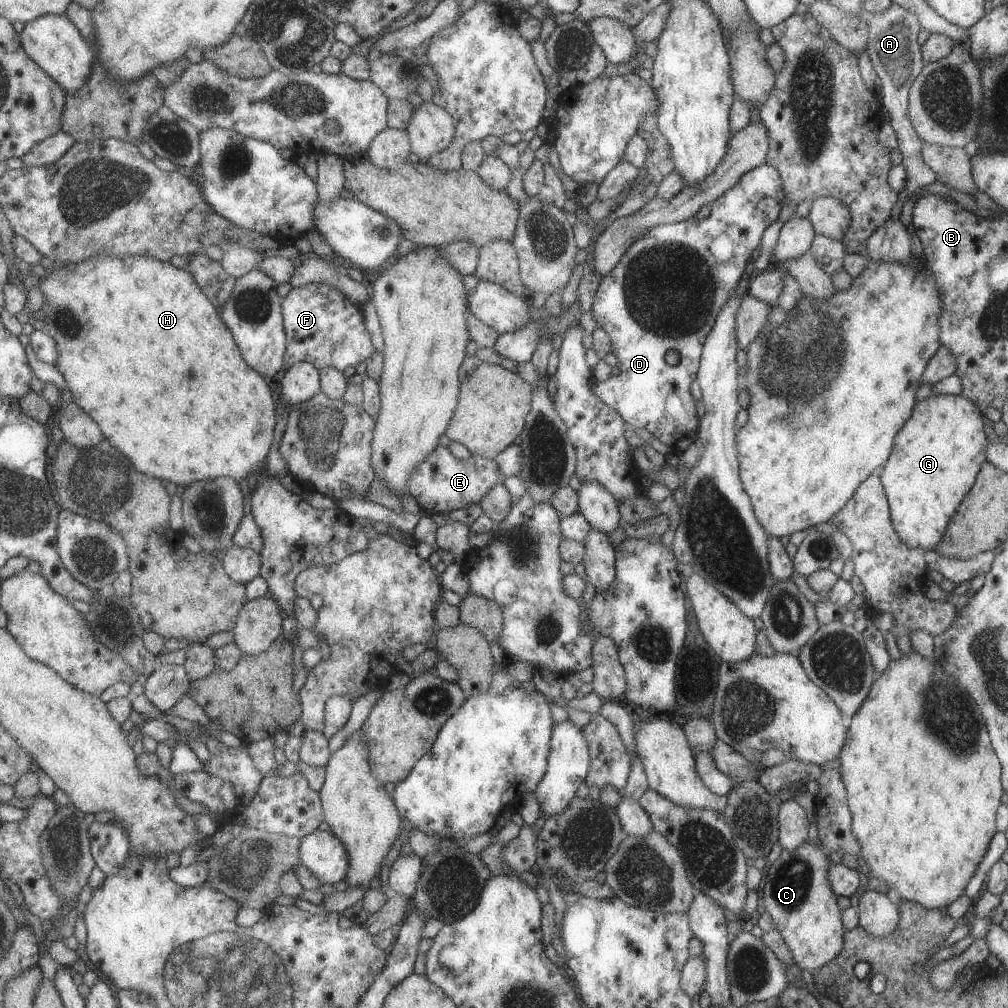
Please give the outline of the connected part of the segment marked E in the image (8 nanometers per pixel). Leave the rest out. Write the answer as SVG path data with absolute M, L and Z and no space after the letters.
M437 445L417 466L412 468L406 485L408 494L416 498L418 508L425 514L445 514L457 508L466 508L469 504L479 504L479 501L491 490L491 487L502 484L505 478L499 470L495 459L486 459L482 456L471 455L467 459L457 459L451 455L447 447Z

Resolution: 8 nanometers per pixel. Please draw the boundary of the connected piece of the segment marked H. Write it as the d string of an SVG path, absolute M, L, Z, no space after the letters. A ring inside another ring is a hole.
M99 255L83 262L57 264L57 266L59 268L53 271L46 270L46 275L40 278L38 286L44 297L43 307L38 315L42 315L40 318L45 324L44 330L57 341L59 356L55 365L66 378L73 402L99 424L111 444L125 456L129 456L139 472L182 487L198 480L211 480L217 477L231 477L233 480L241 481L253 470L258 475L264 472L260 466L273 442L276 402L273 402L263 377L244 361L218 310L191 273L179 270L171 262L163 262L145 255L122 257Z

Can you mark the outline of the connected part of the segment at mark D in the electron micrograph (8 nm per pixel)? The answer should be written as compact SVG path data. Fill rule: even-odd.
M763 163L761 166L755 167L743 174L743 176L740 176L729 190L726 190L719 198L713 199L709 204L710 213L706 218L697 219L695 217L689 217L678 223L655 225L645 230L642 235L639 235L627 247L624 255L620 256L619 262L617 262L605 276L602 276L599 281L592 302L592 315L596 320L596 326L602 328L608 334L611 343L610 352L615 355L617 361L616 366L619 369L619 373L614 377L608 377L601 383L592 379L592 391L601 402L604 402L609 408L612 408L617 414L620 414L624 422L631 424L634 429L643 428L643 430L647 430L649 434L652 434L653 438L657 438L663 444L667 444L670 458L683 452L683 450L687 450L687 446L696 439L700 418L697 417L697 413L695 413L696 400L693 399L693 396L689 393L689 384L696 378L705 337L713 326L716 314L720 311L727 297L734 291L736 284L741 280L743 270L745 270L745 264L750 260L753 250L760 245L764 230L773 221L777 220L777 214L779 214L779 210L781 210L783 204L784 190L782 189L782 180L780 179L779 173L774 168ZM669 350L673 350L673 352L677 352L679 355L677 364L673 366L665 362L665 352L669 352Z

